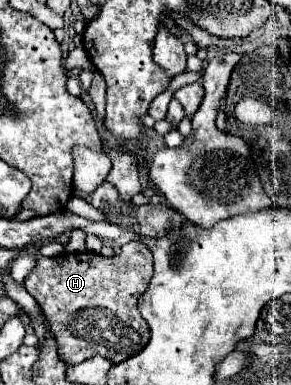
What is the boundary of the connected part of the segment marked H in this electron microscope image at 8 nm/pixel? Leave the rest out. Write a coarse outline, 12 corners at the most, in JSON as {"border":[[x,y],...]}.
{"border":[[151,251],[43,257],[27,275],[67,365],[149,343]]}

